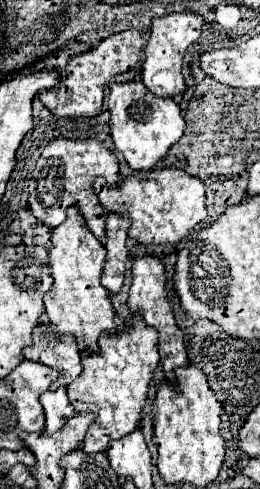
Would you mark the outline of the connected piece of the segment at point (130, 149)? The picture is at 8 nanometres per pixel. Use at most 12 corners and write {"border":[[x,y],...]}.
{"border":[[112,81],[108,125],[126,163],[150,171],[184,133],[172,97]]}

